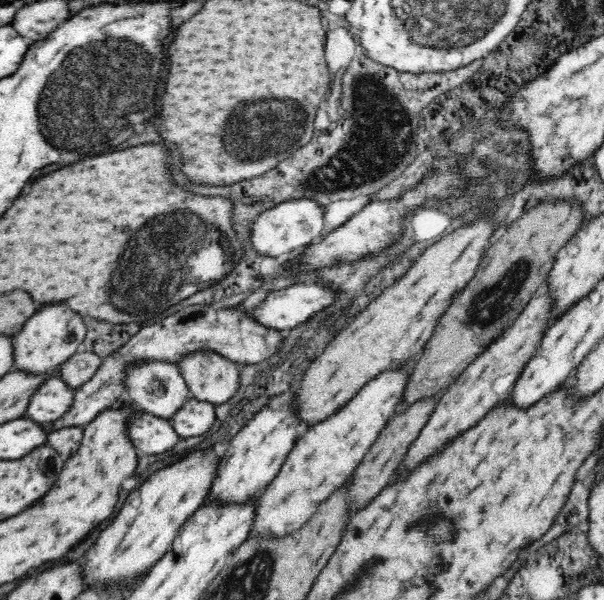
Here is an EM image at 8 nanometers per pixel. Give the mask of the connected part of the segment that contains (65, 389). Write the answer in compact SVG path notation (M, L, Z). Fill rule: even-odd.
M50 377L43 380L42 386L31 396L28 414L24 416L30 416L30 419L40 424L61 419L69 411L74 395L76 390L68 387L62 379Z

